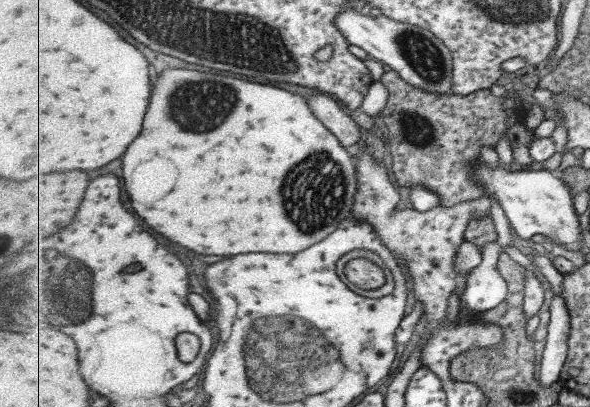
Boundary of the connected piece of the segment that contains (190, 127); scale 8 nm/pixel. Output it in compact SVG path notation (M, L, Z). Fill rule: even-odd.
M168 69L154 87L144 135L132 143L122 161L132 205L150 227L202 255L240 255L300 253L336 232L350 217L359 194L352 154L319 120L304 96L200 70Z

